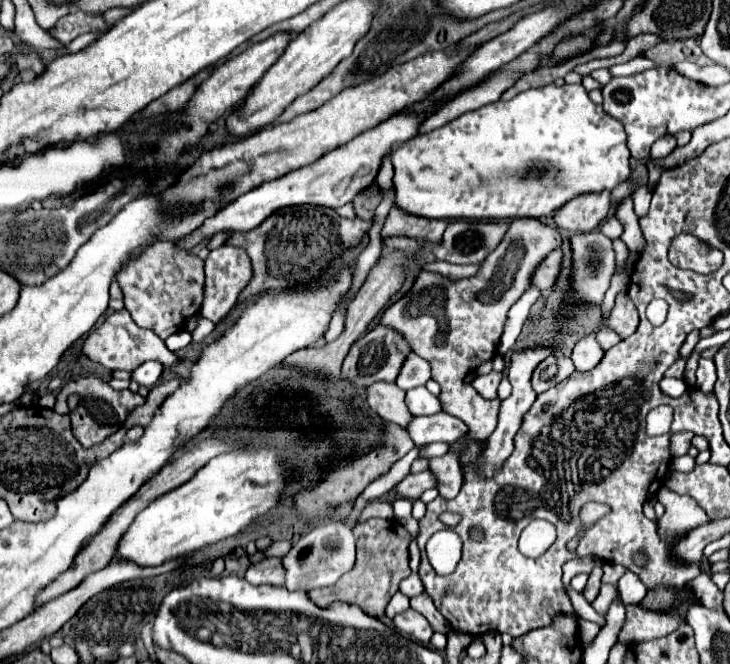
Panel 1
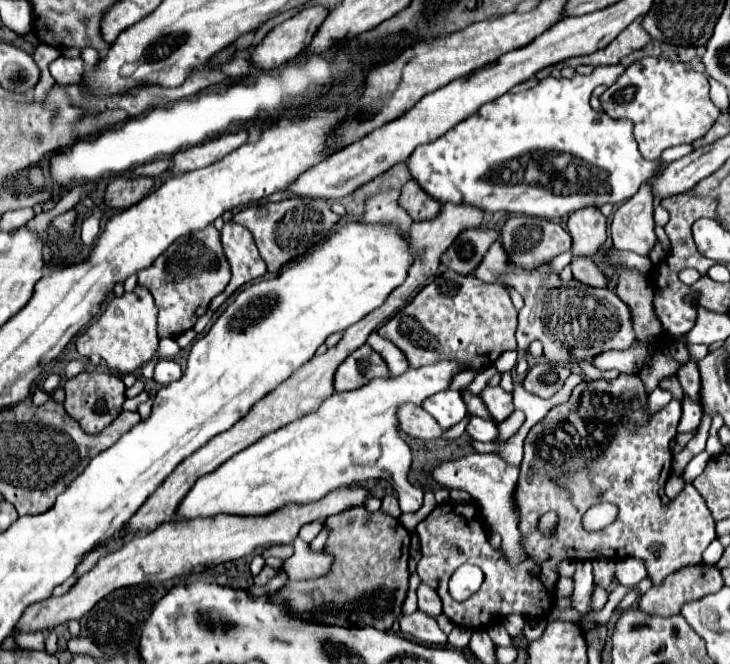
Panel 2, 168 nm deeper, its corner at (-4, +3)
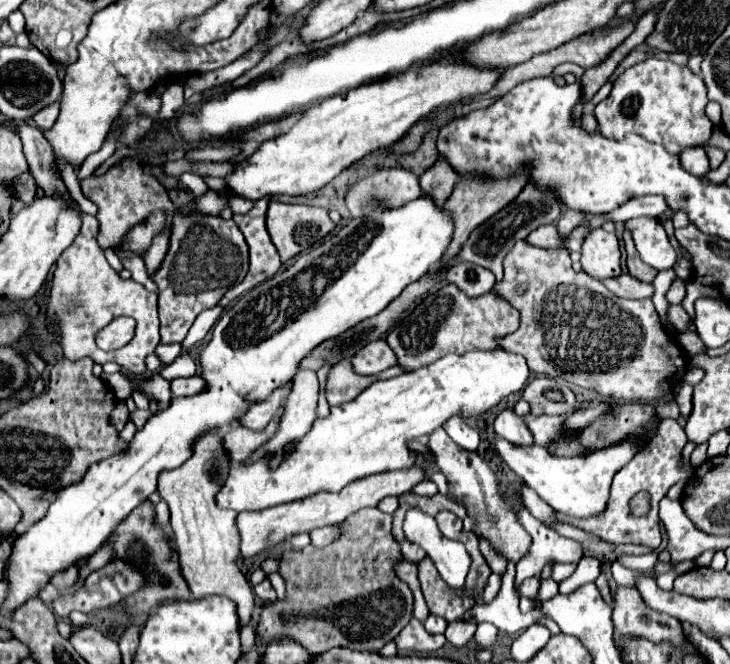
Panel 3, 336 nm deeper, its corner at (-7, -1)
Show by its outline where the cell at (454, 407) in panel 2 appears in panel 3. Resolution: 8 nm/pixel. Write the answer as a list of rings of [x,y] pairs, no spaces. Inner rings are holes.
[[[452,417],[450,423],[444,425],[444,429],[452,437],[452,441],[458,443],[462,449],[466,449],[466,451],[478,451],[478,445],[480,445],[478,431],[472,429],[470,425],[466,425],[466,421],[462,417]]]

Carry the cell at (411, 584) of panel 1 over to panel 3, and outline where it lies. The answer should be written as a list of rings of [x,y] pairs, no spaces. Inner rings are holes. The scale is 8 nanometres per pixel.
[[[428,615],[428,619],[424,621],[424,627],[430,635],[438,635],[438,633],[444,633],[448,623],[442,619],[442,617],[436,617],[436,615]]]

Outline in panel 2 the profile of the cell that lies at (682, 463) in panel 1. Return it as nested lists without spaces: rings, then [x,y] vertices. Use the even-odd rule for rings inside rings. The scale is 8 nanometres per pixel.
[[[703,451],[703,453],[699,453],[699,455],[695,455],[695,457],[689,461],[689,465],[687,465],[687,469],[685,469],[683,479],[685,479],[687,483],[691,483],[695,477],[699,477],[699,475],[703,473],[703,469],[705,469],[707,461],[709,461],[709,455],[707,455],[705,451]]]

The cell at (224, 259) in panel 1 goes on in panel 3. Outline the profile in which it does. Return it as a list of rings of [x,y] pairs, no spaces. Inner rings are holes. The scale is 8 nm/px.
[[[260,197],[246,215],[234,215],[234,221],[240,227],[240,231],[244,233],[246,243],[250,247],[250,271],[242,283],[234,285],[222,297],[222,301],[220,301],[222,307],[226,307],[234,299],[242,297],[252,287],[264,283],[282,267],[280,255],[276,253],[276,247],[272,245],[272,239],[268,237],[268,229],[266,229],[266,221],[264,221],[270,199],[272,197]]]

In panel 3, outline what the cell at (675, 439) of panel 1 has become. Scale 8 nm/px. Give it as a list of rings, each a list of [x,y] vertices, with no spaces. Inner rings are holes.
[[[680,383],[676,389],[674,389],[674,399],[680,407],[680,415],[688,417],[692,413],[692,385],[688,383]]]

